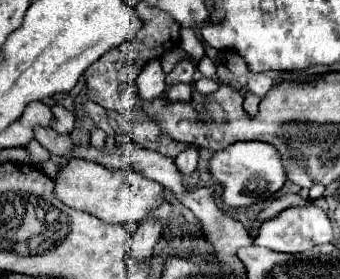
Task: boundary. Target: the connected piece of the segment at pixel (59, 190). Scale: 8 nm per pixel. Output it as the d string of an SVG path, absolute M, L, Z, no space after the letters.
M72 159L66 165L62 165L62 171L56 179L56 197L70 205L72 209L86 211L98 219L104 219L106 223L118 223L126 227L130 233L140 225L146 215L162 205L162 193L164 187L142 177L134 171L110 171L102 165L96 165L92 161L84 159Z

